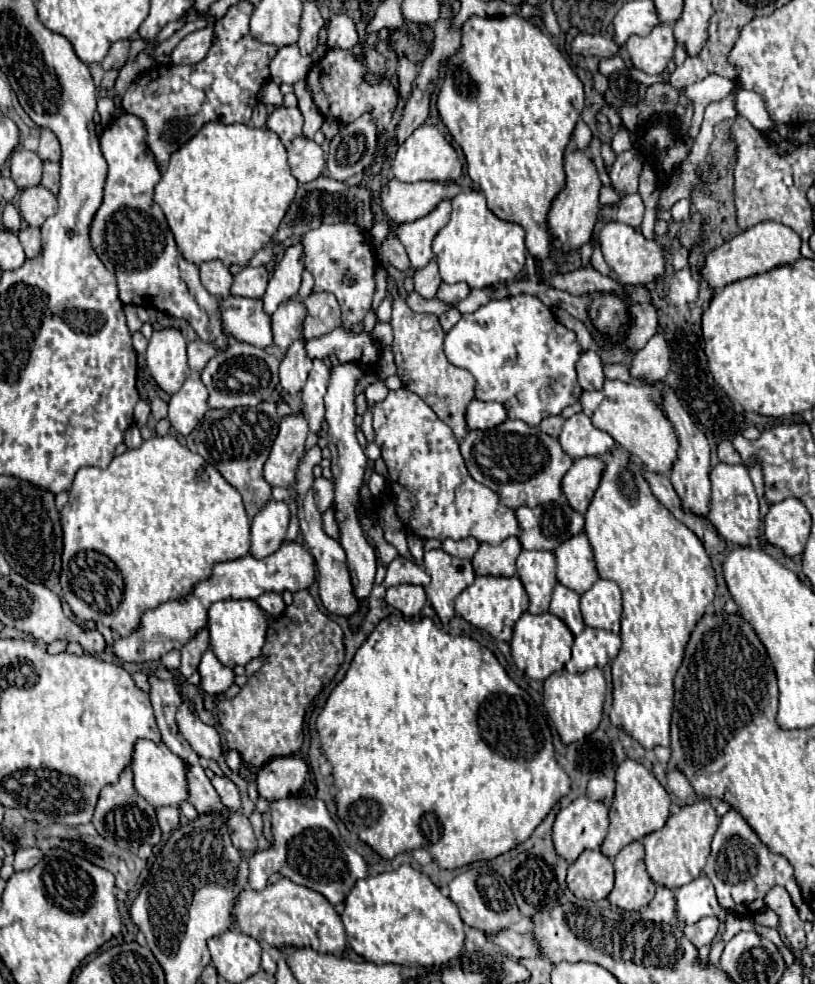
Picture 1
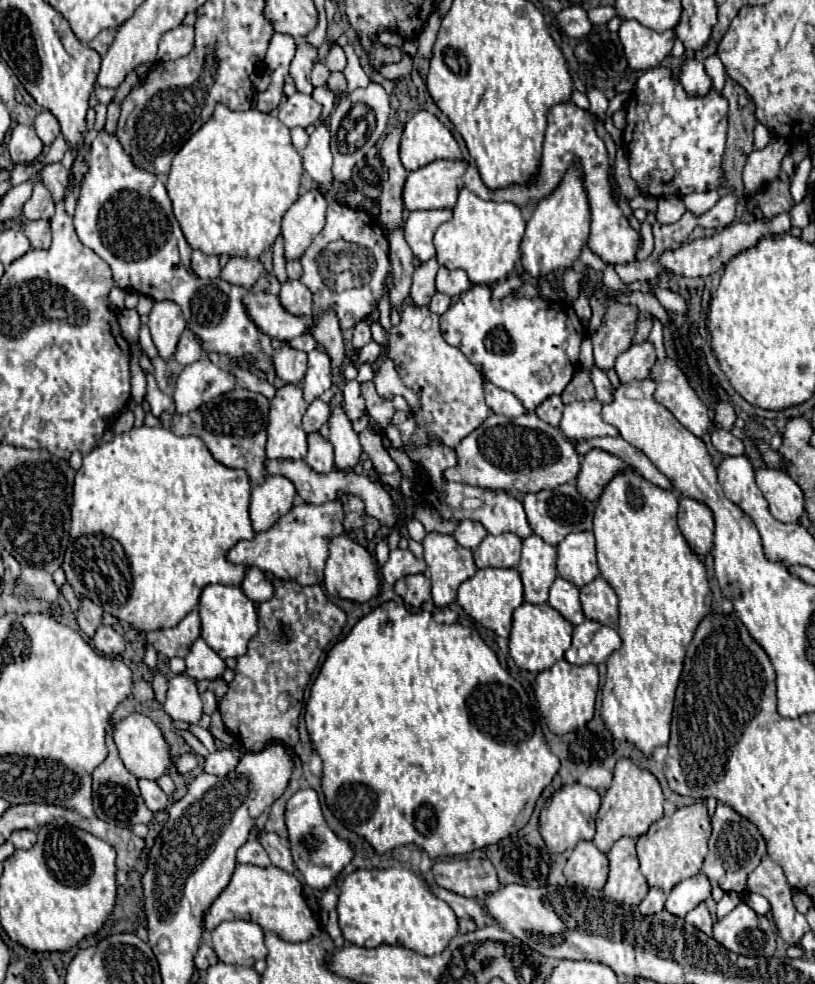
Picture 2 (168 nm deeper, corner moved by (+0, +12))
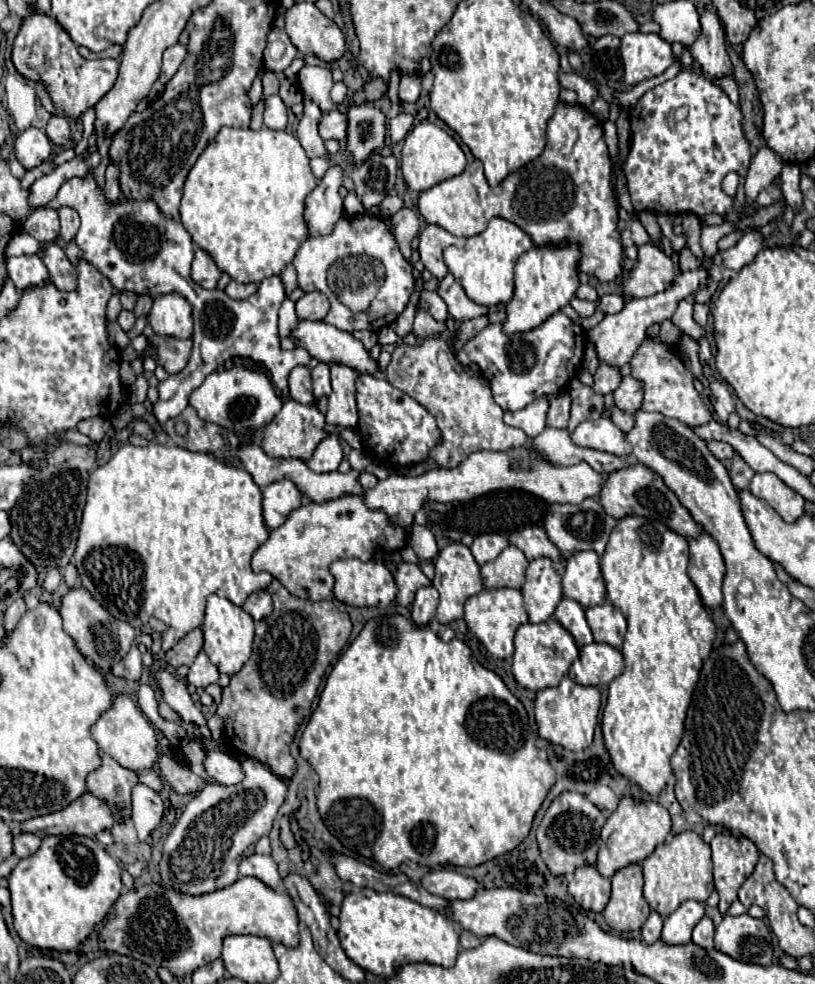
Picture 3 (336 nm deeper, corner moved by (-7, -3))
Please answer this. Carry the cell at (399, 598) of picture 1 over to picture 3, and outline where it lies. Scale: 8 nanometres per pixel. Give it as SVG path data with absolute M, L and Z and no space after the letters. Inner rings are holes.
M427 586L427 588L417 590L415 602L413 602L413 606L411 606L413 622L415 622L417 626L427 626L429 620L435 616L437 604L439 604L439 592L437 592L435 586Z

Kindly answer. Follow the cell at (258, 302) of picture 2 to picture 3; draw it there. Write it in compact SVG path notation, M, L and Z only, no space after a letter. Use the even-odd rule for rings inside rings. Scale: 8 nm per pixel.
M299 322L299 326L291 332L291 336L297 340L297 346L305 348L313 358L317 358L319 362L325 364L343 364L349 366L351 370L359 372L359 374L377 374L379 372L379 364L377 360L371 358L369 350L363 346L361 340L357 340L353 334L337 330L335 326L327 324L327 322Z

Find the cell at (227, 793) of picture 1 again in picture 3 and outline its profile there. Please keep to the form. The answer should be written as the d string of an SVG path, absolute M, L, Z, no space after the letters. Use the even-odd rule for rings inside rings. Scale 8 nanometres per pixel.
M221 750L207 752L207 756L205 756L205 770L207 770L207 774L215 782L219 782L223 786L239 784L243 780L243 776L245 776L241 764L235 758L231 758L229 754L221 752Z

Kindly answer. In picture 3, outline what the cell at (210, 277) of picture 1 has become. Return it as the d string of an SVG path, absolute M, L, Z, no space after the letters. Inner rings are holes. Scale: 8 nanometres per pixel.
M195 248L195 258L193 258L193 266L191 266L191 278L197 284L201 284L203 288L215 288L219 276L221 276L221 270L217 268L215 260L203 248Z

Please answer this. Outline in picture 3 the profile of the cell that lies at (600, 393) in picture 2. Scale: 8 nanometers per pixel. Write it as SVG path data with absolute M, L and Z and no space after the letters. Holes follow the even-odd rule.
M613 408L611 420L613 420L613 424L615 424L623 434L627 434L627 432L633 428L633 424L635 424L635 416L629 416L629 414L621 412L619 408Z

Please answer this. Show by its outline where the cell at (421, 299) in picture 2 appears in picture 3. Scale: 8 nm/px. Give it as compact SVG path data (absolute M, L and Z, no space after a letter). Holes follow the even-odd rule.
M417 310L415 314L415 324L413 324L413 334L417 338L429 338L429 336L435 336L439 332L443 332L447 328L445 322L439 322L435 320L433 316L429 316L425 310Z

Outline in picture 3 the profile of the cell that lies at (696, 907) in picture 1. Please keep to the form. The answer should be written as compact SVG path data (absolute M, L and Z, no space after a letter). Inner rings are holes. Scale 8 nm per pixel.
M689 900L681 904L673 914L665 918L663 932L661 932L661 942L673 946L673 944L687 944L691 942L691 930L695 924L701 920L705 914L705 908L701 902Z

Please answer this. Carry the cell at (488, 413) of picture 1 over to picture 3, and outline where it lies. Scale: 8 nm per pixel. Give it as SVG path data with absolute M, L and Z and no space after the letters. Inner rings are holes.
M541 396L533 400L529 406L517 412L505 412L505 424L521 428L529 438L539 436L545 430L545 416L549 410L549 398Z

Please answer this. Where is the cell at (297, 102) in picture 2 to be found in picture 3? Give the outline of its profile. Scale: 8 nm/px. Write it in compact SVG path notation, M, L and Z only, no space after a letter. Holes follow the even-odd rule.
M331 110L323 114L319 122L319 132L323 140L345 140L347 136L347 114L341 114L339 110Z

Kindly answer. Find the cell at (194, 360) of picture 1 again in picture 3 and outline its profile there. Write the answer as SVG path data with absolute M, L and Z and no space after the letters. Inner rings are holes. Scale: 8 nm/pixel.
M153 334L147 338L149 344L155 344L155 362L167 370L167 374L177 374L185 368L191 354L191 338L173 338Z

